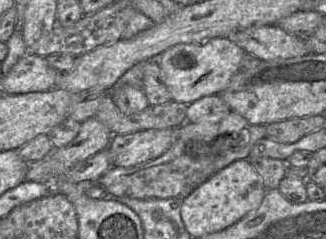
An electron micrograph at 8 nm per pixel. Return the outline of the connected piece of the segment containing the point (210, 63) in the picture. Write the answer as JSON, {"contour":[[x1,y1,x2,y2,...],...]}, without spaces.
{"contour":[[218,37,202,43,177,44,162,52,156,61,163,72,164,81,172,100,190,105,203,97,220,95,227,88,232,77,240,71,240,64,244,55,244,50,227,37]]}

